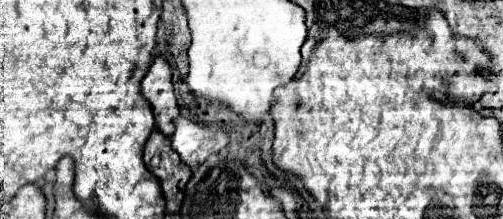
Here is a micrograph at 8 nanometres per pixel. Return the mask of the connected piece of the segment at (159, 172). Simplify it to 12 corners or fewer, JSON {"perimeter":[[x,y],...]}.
{"perimeter":[[151,133],[145,167],[159,179],[165,201],[181,203],[191,171],[169,139]]}

